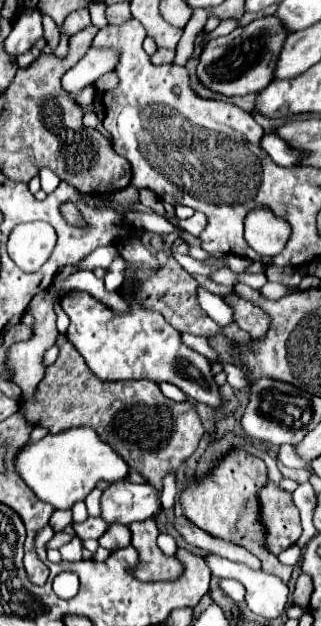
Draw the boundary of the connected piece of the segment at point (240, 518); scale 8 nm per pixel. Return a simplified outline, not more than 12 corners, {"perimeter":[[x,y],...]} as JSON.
{"perimeter":[[232,451],[182,493],[184,515],[246,547],[284,583],[292,569],[264,545],[262,459]]}

